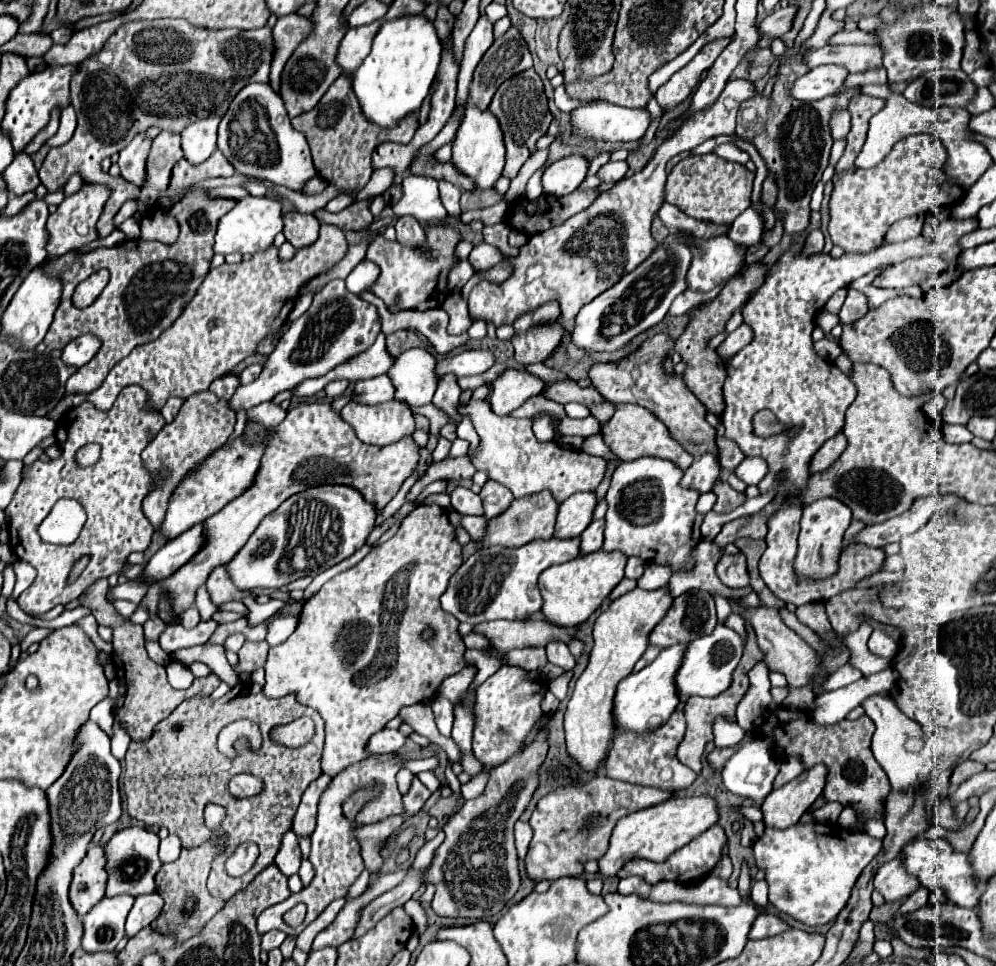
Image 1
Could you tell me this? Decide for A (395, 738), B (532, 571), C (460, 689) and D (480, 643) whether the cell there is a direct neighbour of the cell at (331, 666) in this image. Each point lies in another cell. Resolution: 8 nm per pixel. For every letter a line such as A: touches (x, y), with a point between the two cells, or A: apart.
A: touches (369, 738)
B: touches (445, 591)
C: touches (448, 677)
D: touches (464, 643)

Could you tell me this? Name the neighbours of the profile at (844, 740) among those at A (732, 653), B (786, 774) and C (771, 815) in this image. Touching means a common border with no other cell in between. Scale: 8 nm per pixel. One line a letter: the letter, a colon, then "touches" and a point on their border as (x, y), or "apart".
A: apart
B: touches (799, 758)
C: touches (826, 773)

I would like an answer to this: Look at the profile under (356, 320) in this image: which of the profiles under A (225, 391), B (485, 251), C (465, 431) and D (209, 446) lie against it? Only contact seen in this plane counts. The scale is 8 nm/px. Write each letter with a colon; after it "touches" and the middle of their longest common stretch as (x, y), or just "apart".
A: touches (234, 393)
B: apart
C: apart
D: touches (230, 407)

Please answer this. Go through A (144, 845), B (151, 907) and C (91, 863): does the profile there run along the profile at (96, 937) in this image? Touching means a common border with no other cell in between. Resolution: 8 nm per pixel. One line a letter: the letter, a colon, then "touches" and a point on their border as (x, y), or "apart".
A: touches (119, 894)
B: touches (127, 916)
C: touches (94, 905)

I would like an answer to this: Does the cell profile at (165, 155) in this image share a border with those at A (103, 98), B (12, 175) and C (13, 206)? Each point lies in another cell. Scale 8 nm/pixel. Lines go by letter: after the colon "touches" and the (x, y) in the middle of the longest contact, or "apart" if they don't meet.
A: touches (171, 131)
B: apart
C: apart

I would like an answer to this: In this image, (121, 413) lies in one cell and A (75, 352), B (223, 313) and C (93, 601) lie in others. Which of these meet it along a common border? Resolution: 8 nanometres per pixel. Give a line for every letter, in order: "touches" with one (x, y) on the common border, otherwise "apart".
A: apart
B: touches (113, 402)
C: touches (91, 586)

